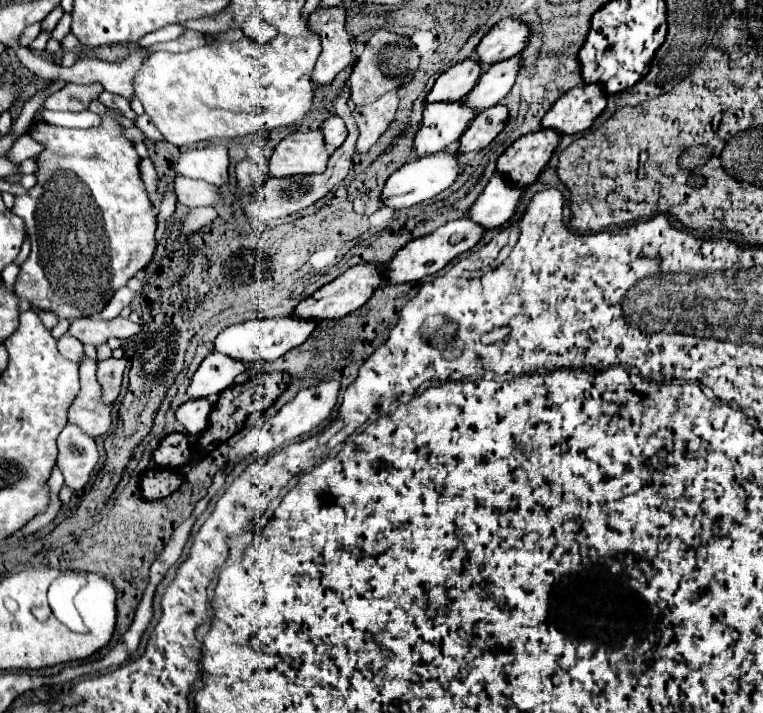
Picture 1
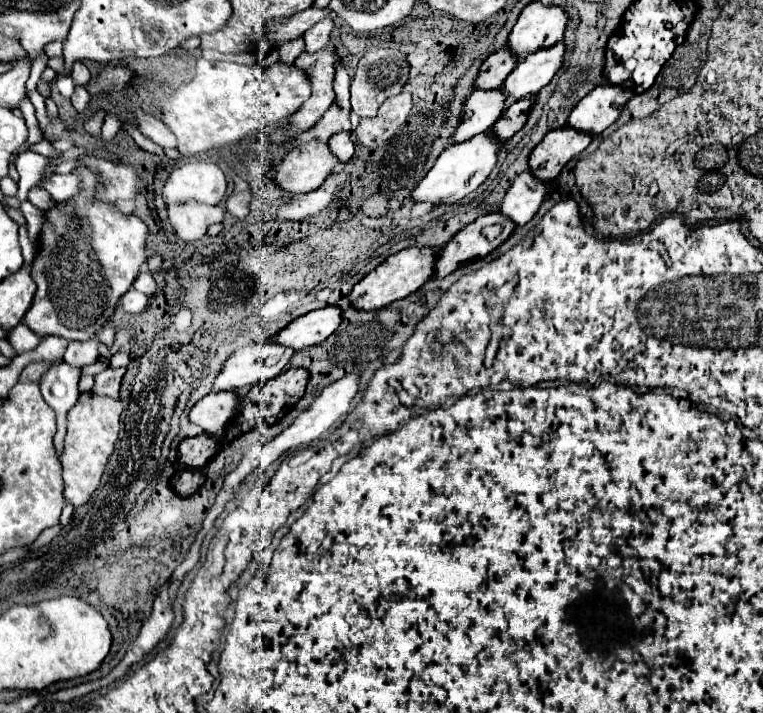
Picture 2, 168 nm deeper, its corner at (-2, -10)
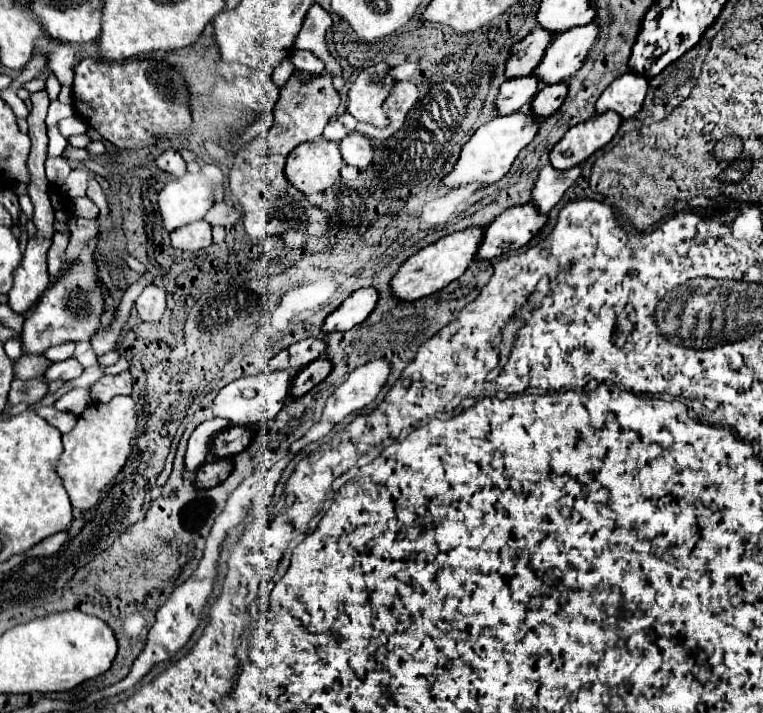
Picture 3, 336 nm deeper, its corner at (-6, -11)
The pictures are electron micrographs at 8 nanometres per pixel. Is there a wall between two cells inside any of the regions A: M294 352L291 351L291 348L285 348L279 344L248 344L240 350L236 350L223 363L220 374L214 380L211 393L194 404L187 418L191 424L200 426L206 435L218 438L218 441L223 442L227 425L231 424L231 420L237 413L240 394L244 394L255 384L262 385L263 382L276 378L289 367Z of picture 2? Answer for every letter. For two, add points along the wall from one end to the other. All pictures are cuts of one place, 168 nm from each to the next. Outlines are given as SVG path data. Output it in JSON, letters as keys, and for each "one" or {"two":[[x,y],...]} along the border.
{"A":{"two":[[211,392],[233,390],[239,394]]}}

